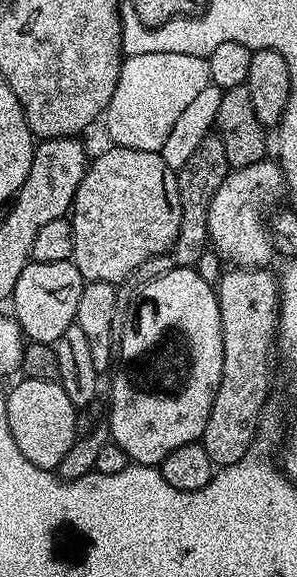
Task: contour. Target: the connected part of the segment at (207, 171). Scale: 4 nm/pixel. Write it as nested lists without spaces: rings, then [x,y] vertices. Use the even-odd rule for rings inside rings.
[[[208,133],[201,141],[197,149],[189,156],[189,161],[177,171],[177,189],[181,201],[181,225],[175,238],[175,244],[165,256],[166,266],[195,267],[198,259],[203,255],[203,246],[208,246],[207,238],[207,214],[209,213],[209,201],[213,193],[225,181],[228,173],[225,147],[218,134]]]

